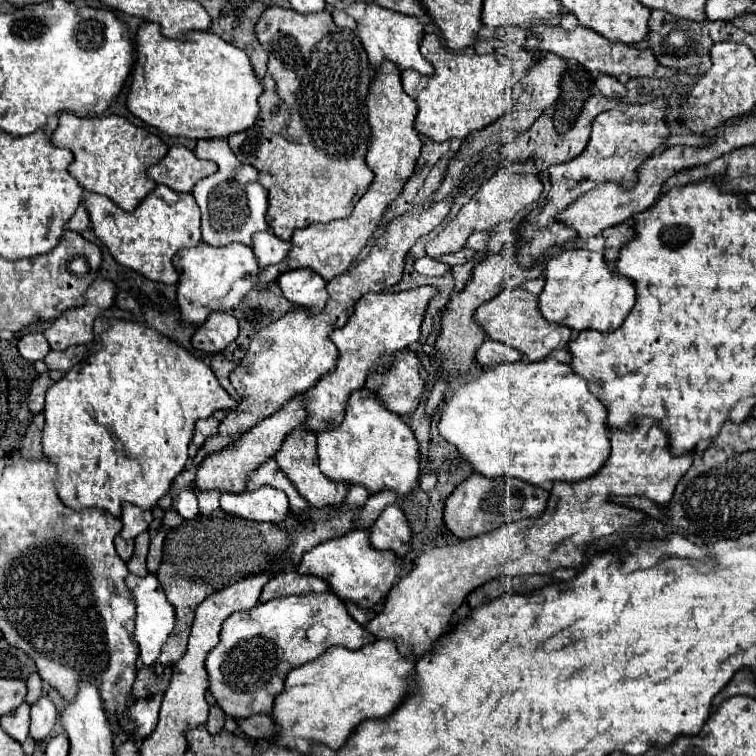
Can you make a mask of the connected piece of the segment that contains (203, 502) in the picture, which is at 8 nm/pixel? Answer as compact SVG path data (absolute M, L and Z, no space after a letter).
M198 492L198 510L202 516L206 516L206 512L214 512L218 510L218 498L220 492Z

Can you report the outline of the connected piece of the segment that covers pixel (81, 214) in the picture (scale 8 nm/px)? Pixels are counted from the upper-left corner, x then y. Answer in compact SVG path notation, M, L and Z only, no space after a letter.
M80 204L80 206L76 208L76 212L72 214L70 222L66 224L66 228L74 230L74 232L84 232L84 230L88 228L88 224L90 224L90 218L88 218L88 212L86 212L84 204Z

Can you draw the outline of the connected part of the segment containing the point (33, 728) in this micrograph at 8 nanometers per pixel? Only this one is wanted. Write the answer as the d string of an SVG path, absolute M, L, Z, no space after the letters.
M40 696L36 704L32 704L32 724L30 724L30 736L40 742L44 738L48 738L48 734L52 732L54 724L56 724L56 708L52 704L52 700L48 700L46 696Z

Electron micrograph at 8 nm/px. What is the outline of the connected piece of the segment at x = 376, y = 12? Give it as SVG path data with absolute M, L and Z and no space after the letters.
M364 2L346 6L346 12L356 20L358 38L362 40L364 50L368 54L368 60L370 60L370 64L372 64L372 68L376 72L382 68L384 62L394 62L394 66L400 72L414 70L414 72L418 72L422 76L432 76L434 74L432 64L420 54L420 42L424 38L424 28L418 22L418 18L404 16L404 14L380 8L376 4L364 4Z

